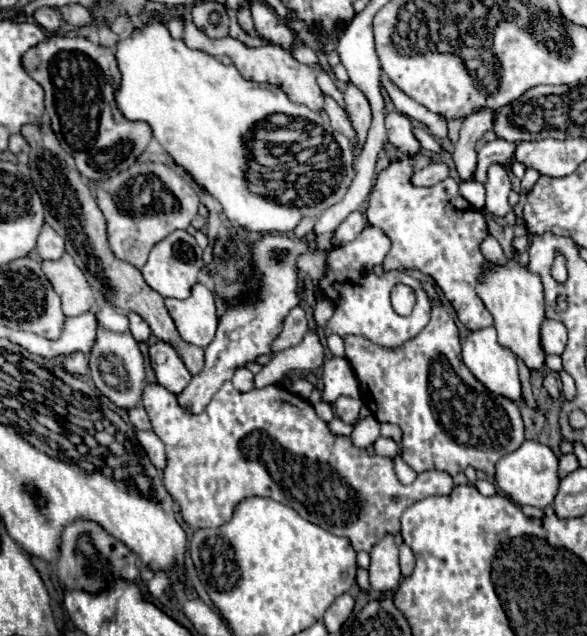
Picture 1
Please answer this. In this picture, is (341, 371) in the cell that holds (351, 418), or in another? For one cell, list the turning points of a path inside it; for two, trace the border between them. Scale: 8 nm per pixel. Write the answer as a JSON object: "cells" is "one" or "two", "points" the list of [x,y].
{"cells":"two","points":[[333,405],[333,403],[341,395],[352,397],[355,399],[361,399]]}

